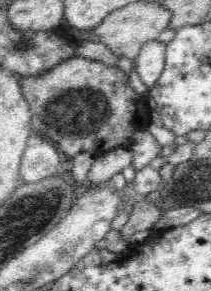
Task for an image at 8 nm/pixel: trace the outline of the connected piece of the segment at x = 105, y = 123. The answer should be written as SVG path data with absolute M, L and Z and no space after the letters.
M73 56L73 59L65 59L55 64L53 69L43 71L35 77L16 75L21 80L21 94L29 103L33 132L51 141L59 150L73 158L85 151L98 151L99 154L105 154L118 148L129 148L134 135L139 131L147 130L150 125L151 110L148 108L147 99L133 91L128 75L117 66L109 67L99 61Z

